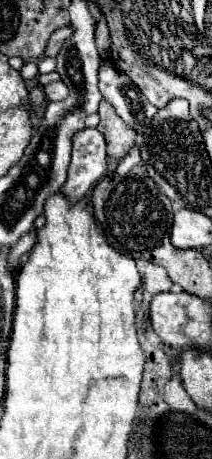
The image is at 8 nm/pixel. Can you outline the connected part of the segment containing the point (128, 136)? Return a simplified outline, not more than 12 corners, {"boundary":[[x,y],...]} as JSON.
{"boundary":[[102,100],[98,130],[108,158],[120,162],[136,146],[136,130],[126,126]]}

